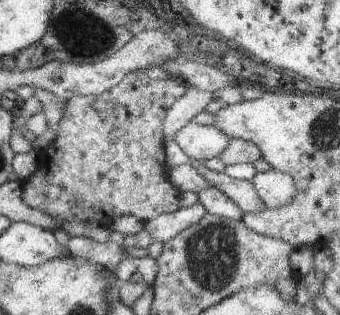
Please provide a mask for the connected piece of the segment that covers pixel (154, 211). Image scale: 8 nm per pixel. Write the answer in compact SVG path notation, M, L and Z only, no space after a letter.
M135 70L128 73L121 82L119 82L115 87L111 87L109 91L100 94L89 94L86 96L75 96L72 97L68 102L66 102L66 107L63 109L63 115L59 119L59 129L57 130L57 137L54 139L52 145L53 154L51 155L50 166L45 165L43 161L43 169L38 167L37 171L27 177L25 181L22 181L23 193L21 197L23 201L29 207L44 211L47 215L55 219L63 219L63 221L69 221L69 223L98 223L101 226L108 227L111 225L112 221L123 215L133 215L142 222L151 221L161 214L173 214L181 205L179 205L180 193L176 187L166 179L166 170L168 168L165 161L165 148L163 141L163 124L165 123L165 118L167 115L167 110L170 108L179 97L181 97L186 91L188 86L184 82L174 75L169 77L159 79L150 78L146 74L146 70Z

